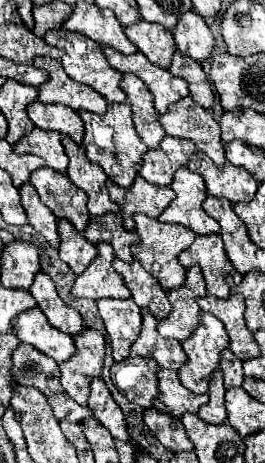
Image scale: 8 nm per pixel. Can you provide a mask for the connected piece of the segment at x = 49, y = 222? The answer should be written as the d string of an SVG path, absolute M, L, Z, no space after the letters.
M24 183L20 189L20 197L22 197L22 207L28 215L30 225L50 243L50 247L58 249L58 229L56 229L56 217L54 213L40 201L36 189L30 183Z

